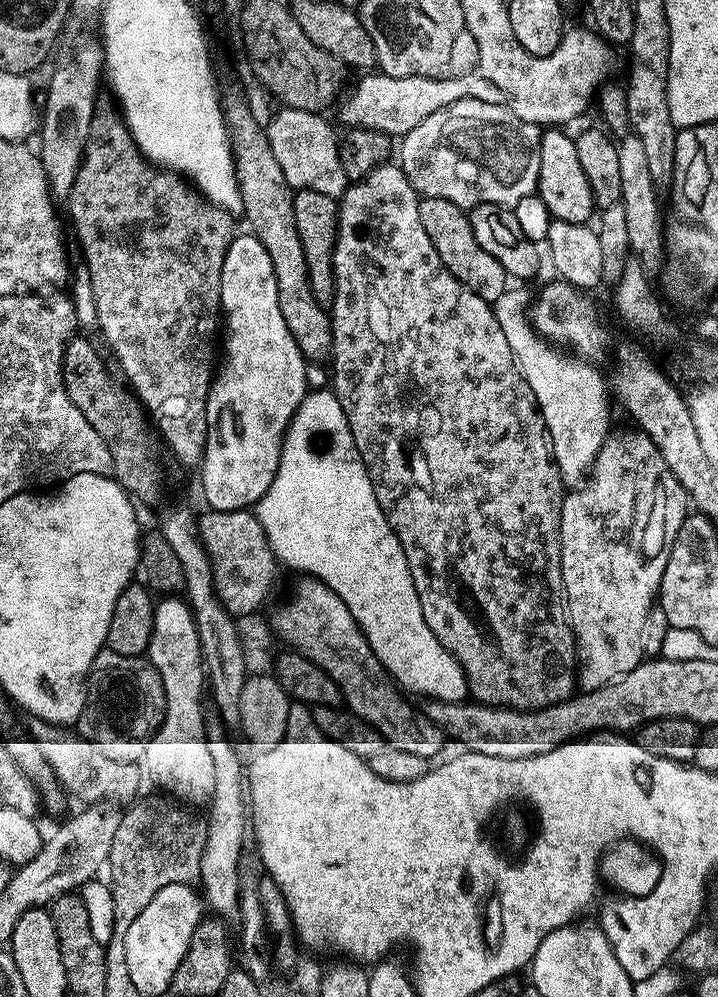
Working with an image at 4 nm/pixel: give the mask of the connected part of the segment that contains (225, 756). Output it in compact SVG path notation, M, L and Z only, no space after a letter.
M209 739L208 749L210 759L214 762L214 794L207 805L206 823L208 833L206 834L206 844L202 850L200 859L200 874L198 884L204 887L204 900L213 908L215 915L220 918L235 917L240 911L240 850L244 844L244 832L246 836L246 782L242 777L242 764L236 761L236 756L232 753L232 746L226 740Z

